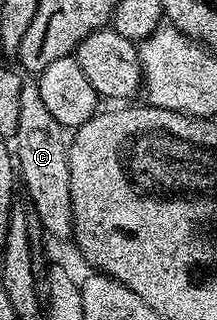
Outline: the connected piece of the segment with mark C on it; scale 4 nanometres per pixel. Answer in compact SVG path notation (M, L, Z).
M26 77L26 78L23 78L23 80L22 80L22 89L21 89L21 93L20 93L20 129L18 130L18 133L16 136L16 171L17 171L17 174L20 176L21 186L22 186L22 183L24 186L26 186L26 195L28 198L30 198L30 203L31 203L31 204L29 203L29 206L32 208L32 211L33 211L32 206L34 206L34 211L36 214L38 214L38 219L40 222L42 222L43 229L46 230L47 233L50 234L51 237L54 239L69 240L71 238L71 236L73 236L73 234L74 234L74 214L72 213L72 185L70 184L70 145L68 142L68 131L67 131L67 128L64 128L60 125L60 121L56 121L56 117L52 117L52 113L48 113L48 108L47 108L47 106L44 105L43 98L40 97L40 89L38 88L37 78L34 78L34 77Z

